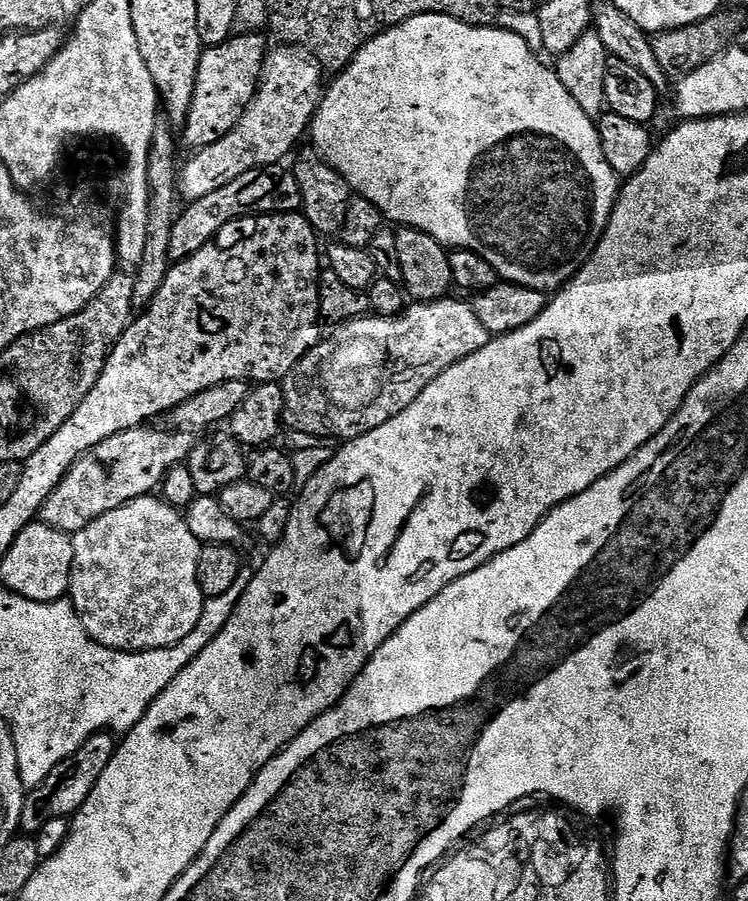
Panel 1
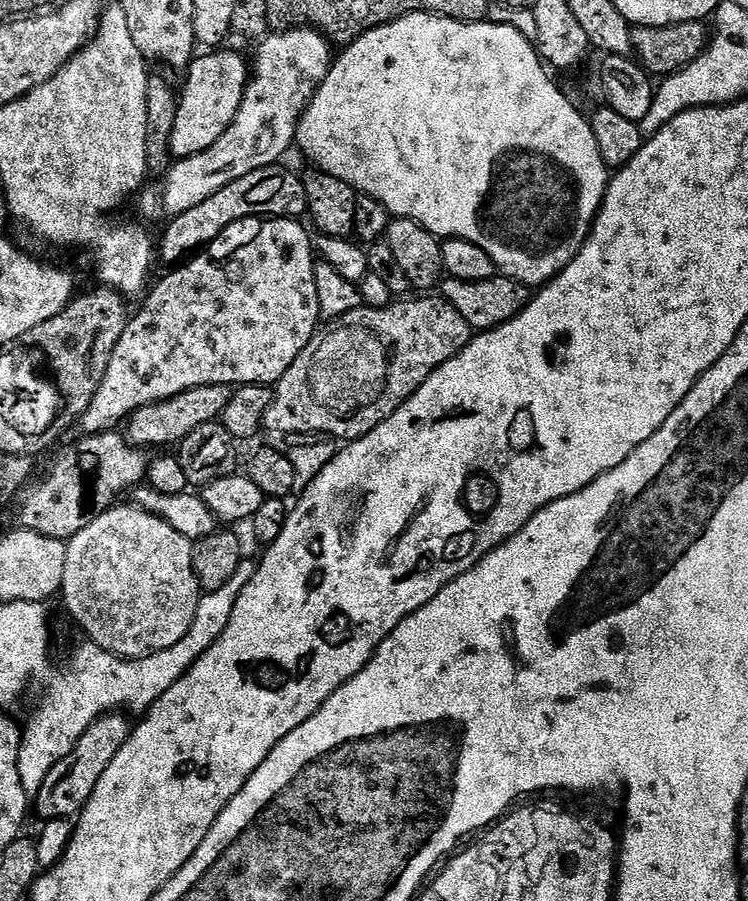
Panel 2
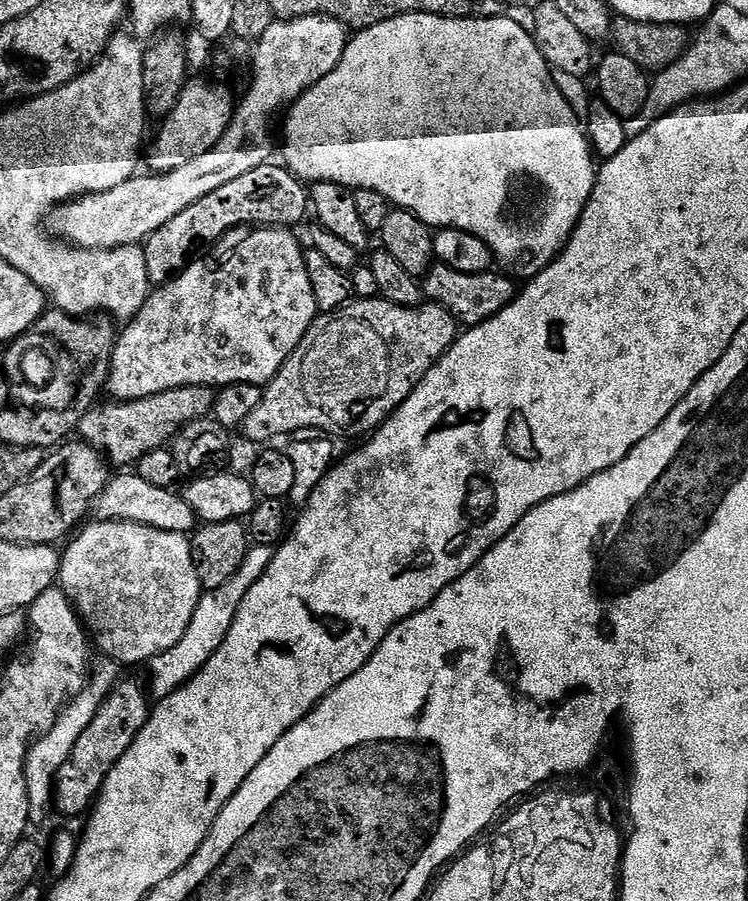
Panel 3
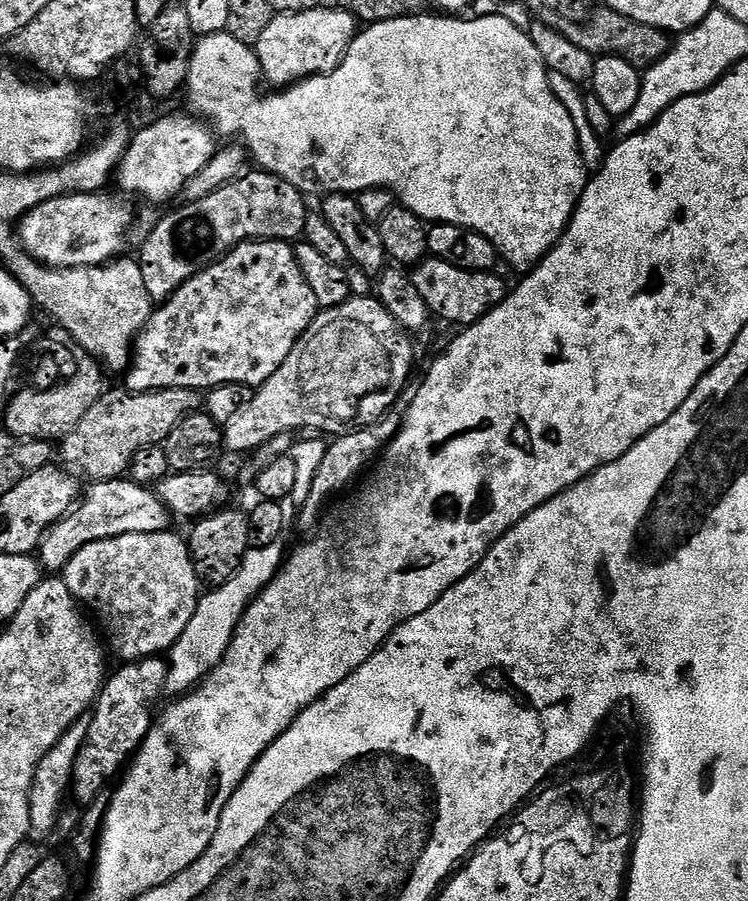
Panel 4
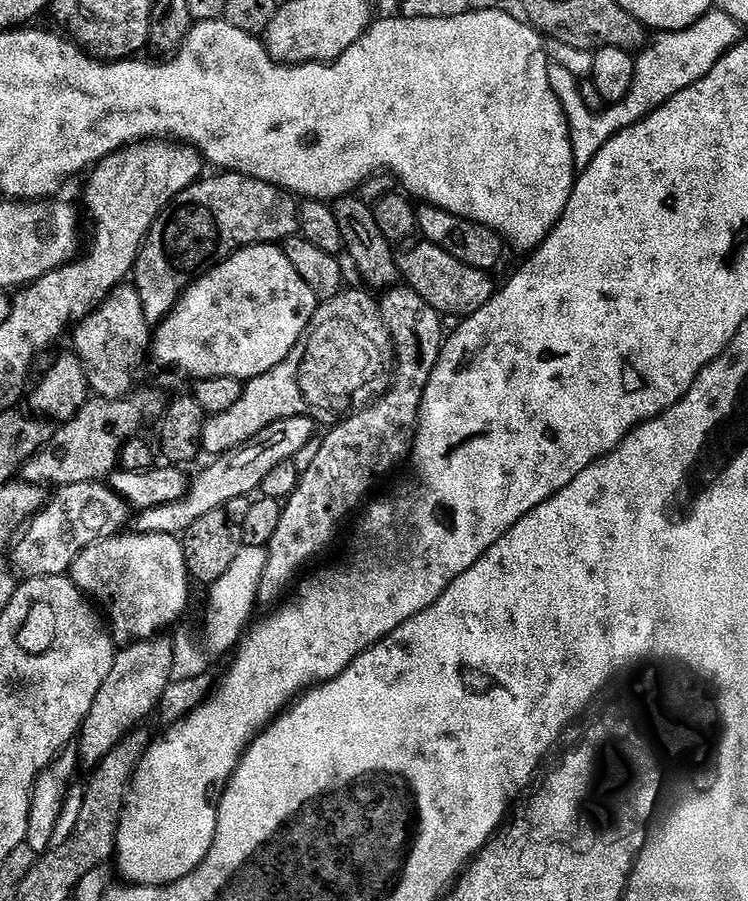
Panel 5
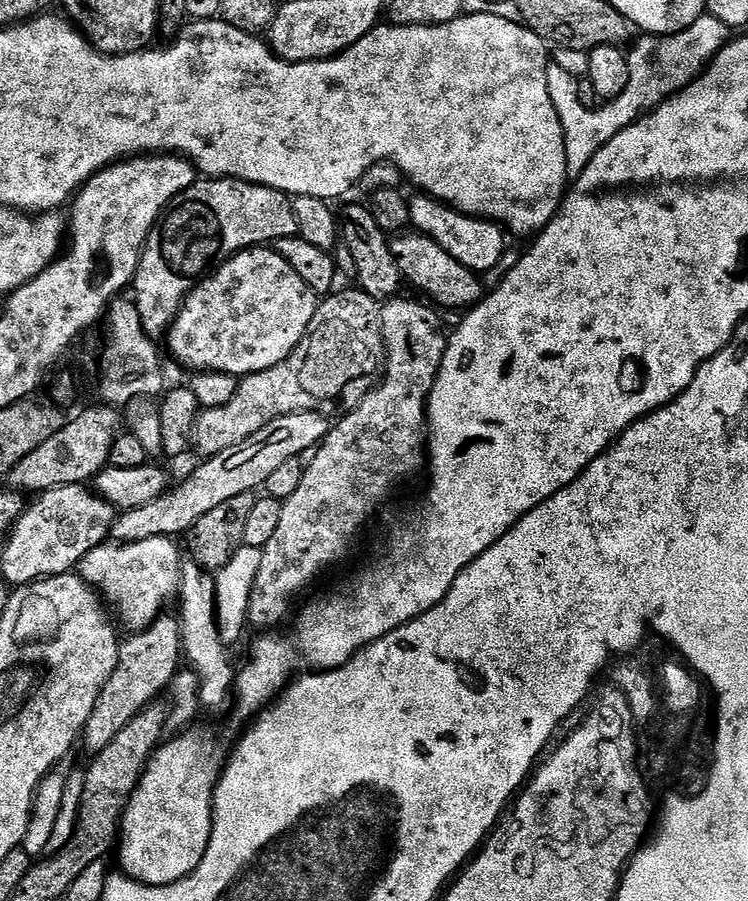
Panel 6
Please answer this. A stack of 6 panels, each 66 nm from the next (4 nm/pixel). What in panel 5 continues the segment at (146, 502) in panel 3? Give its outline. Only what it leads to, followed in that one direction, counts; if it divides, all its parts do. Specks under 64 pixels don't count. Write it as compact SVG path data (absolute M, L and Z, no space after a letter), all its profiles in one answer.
M91 480L65 484L40 513L31 517L15 545L14 564L25 577L63 576L71 573L72 563L82 550L117 535L128 520L130 505L107 483Z

